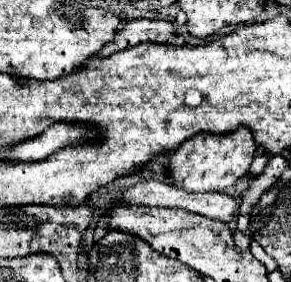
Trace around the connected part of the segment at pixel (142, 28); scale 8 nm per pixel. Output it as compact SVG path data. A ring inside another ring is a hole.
M135 19L135 21L129 21L125 23L115 39L105 45L97 55L99 57L107 57L115 51L123 51L123 49L129 49L129 47L135 47L139 43L145 43L145 41L151 41L151 43L167 43L169 39L175 39L177 33L175 33L175 27L171 21L161 21L161 19Z

